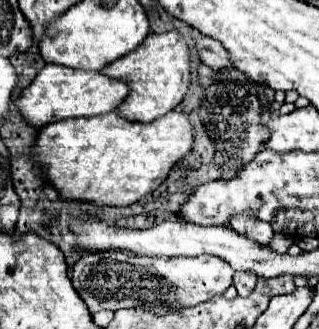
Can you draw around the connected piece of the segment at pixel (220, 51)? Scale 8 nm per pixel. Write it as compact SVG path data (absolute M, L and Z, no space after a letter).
M199 35L195 39L195 43L197 43L197 49L199 49L199 57L205 65L215 67L215 69L235 67L229 53L227 53L227 49L219 41L215 41L211 37L205 37L205 35Z

